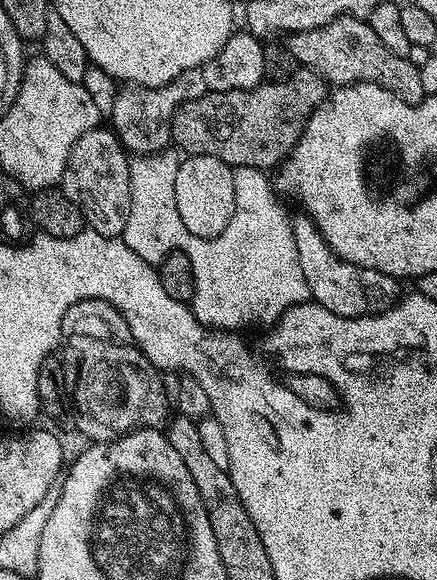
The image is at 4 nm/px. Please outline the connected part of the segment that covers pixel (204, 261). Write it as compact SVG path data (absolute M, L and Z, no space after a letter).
M154 151L149 155L138 155L130 163L130 211L126 215L124 240L139 253L148 251L150 245L177 247L192 259L192 271L196 279L196 291L192 308L203 324L226 331L242 331L245 325L266 325L277 322L293 305L301 305L310 297L300 263L296 255L296 243L291 218L286 218L280 202L274 198L270 185L262 181L263 170L238 167L234 169L235 211L231 221L218 237L200 238L182 228L176 205L175 184L179 158L166 151Z

